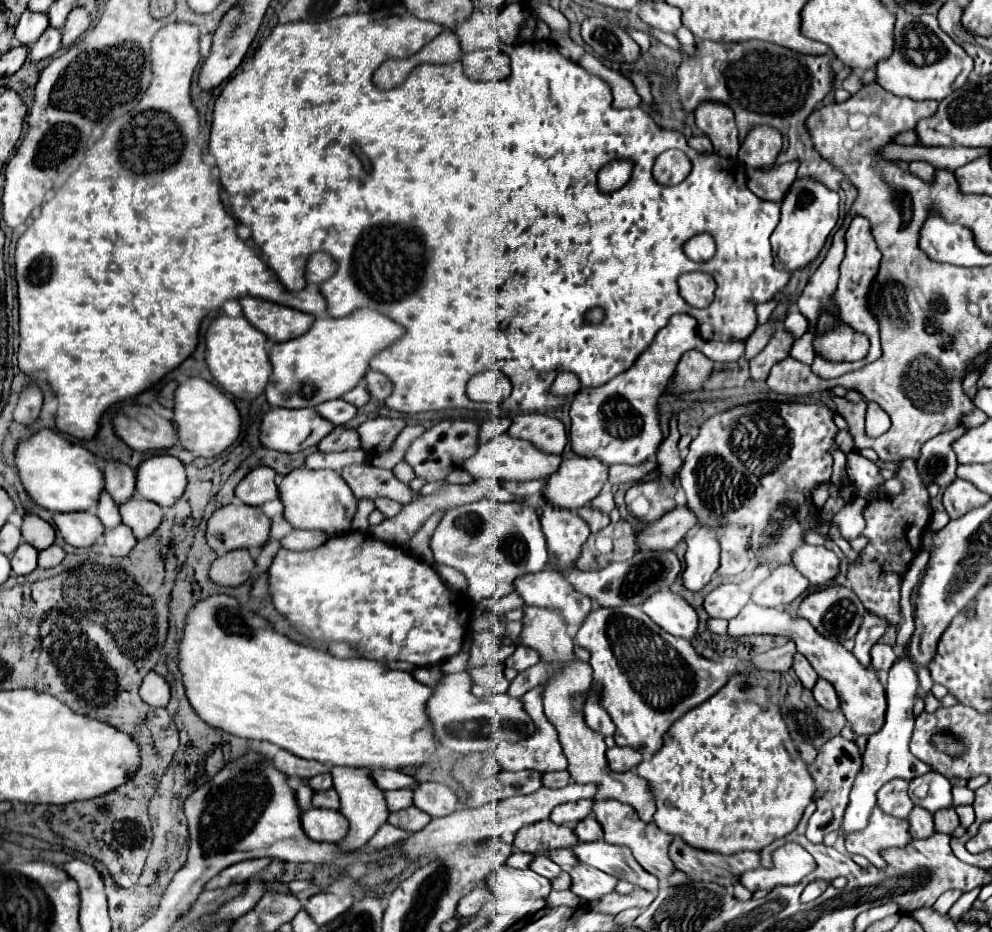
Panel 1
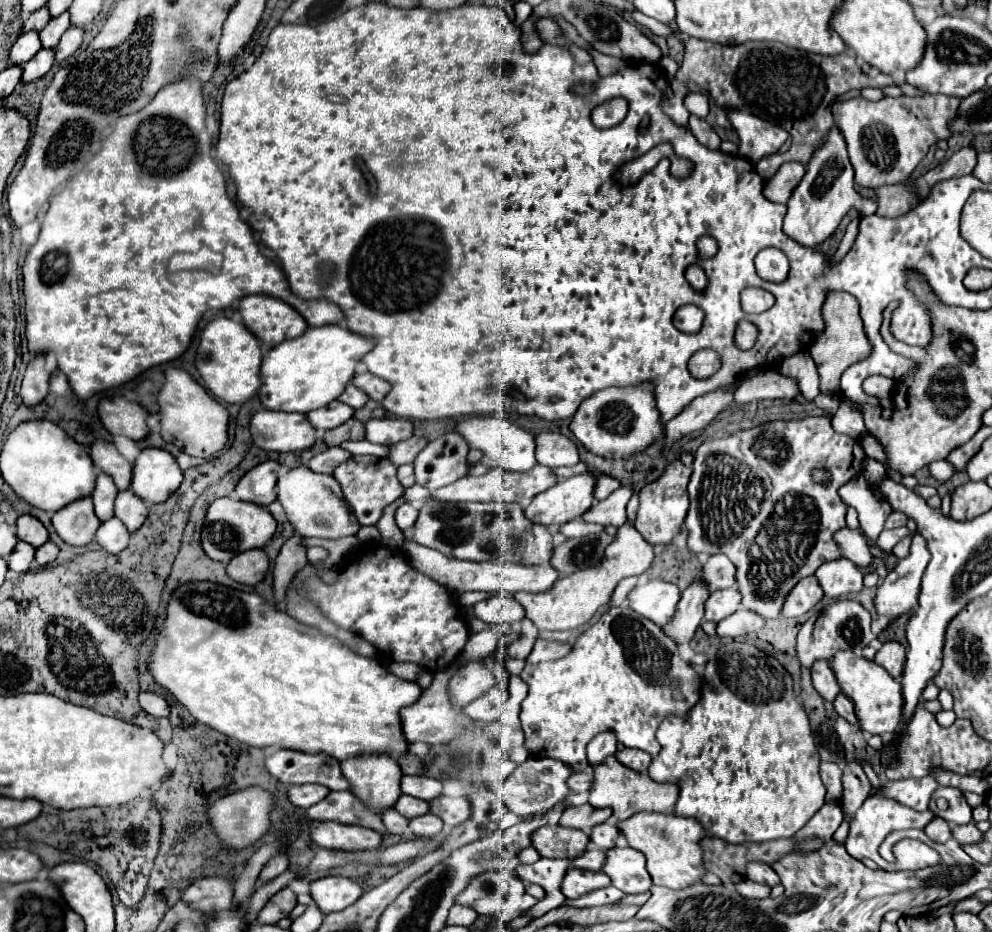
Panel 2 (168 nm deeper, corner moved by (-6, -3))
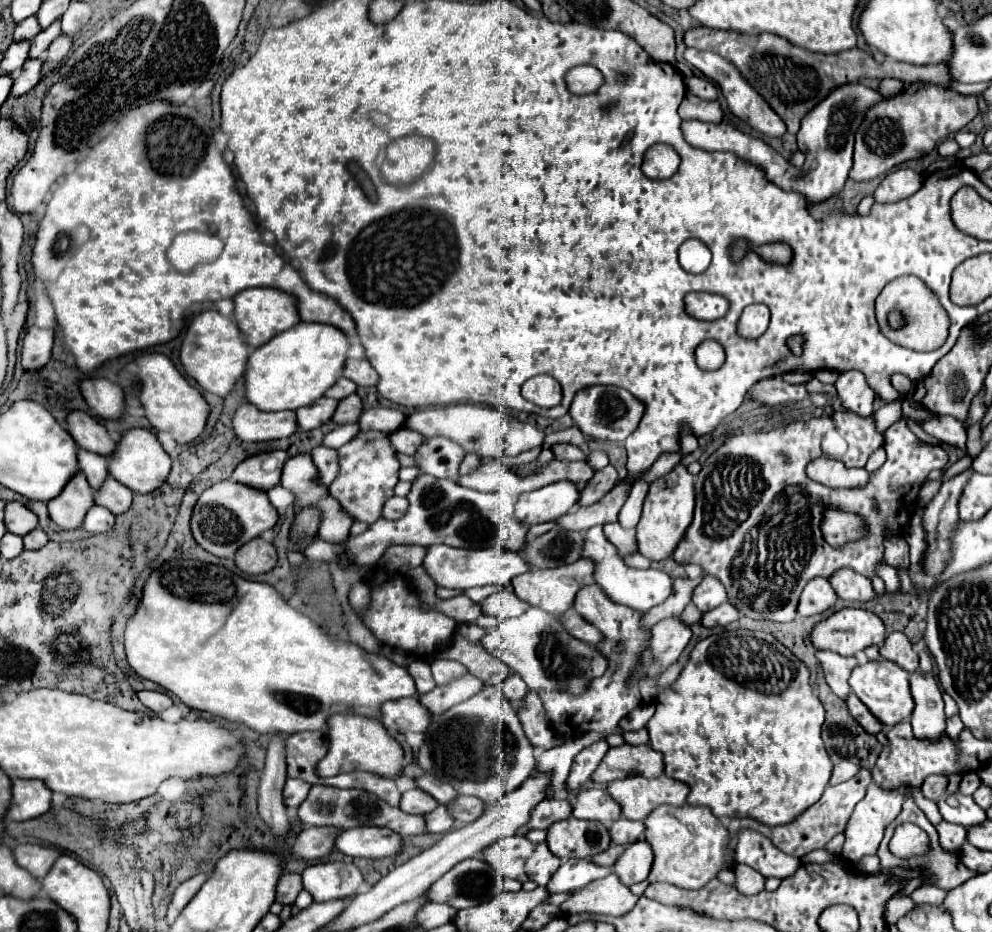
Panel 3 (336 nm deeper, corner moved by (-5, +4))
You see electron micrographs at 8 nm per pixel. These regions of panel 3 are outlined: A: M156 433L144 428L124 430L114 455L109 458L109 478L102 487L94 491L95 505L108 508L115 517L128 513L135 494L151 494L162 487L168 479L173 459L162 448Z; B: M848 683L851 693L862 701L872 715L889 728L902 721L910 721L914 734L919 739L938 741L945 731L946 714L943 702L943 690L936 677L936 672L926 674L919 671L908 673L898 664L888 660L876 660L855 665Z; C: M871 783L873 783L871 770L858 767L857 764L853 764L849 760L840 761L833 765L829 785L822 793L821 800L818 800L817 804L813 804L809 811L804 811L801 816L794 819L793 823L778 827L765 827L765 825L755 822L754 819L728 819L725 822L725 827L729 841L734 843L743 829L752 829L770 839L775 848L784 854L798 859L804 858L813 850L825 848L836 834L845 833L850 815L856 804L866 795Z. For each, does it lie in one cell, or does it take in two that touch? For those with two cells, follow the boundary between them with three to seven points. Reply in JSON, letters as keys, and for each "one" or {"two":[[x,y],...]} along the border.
{"A":{"two":[[109,477],[113,476],[135,493]]},"B":{"two":[[910,674],[908,676],[908,686],[914,705],[911,709],[910,720]]},"C":{"two":[[859,767],[855,774],[845,781],[836,785],[829,785]]}}

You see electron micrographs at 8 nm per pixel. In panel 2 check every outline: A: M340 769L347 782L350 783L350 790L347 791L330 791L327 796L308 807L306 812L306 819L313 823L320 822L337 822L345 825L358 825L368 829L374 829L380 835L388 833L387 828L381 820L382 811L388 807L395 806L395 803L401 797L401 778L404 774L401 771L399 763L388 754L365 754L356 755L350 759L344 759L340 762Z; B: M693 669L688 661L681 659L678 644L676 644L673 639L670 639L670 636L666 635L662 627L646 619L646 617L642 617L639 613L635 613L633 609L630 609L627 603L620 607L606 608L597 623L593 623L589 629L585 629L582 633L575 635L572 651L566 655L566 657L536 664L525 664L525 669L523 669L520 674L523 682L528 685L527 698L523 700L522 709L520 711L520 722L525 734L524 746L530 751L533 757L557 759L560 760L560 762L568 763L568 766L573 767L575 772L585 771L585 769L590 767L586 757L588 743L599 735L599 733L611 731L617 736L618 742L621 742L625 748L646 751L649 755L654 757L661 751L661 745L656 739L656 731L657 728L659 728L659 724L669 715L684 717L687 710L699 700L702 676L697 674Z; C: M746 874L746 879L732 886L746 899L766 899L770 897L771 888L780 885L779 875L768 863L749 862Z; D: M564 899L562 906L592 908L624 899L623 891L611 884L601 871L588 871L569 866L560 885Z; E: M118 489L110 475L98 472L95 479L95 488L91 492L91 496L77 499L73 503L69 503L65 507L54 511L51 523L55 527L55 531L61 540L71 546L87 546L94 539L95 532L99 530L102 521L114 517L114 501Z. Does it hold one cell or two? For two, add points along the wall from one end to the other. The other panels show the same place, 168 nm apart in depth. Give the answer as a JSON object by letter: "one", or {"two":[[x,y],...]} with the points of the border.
{"A":{"two":[[350,790],[371,811],[380,816]]},"B":"one","C":{"two":[[747,878],[766,884],[770,888]]},"D":{"two":[[611,884],[577,898],[566,898]]},"E":{"two":[[90,496],[93,512],[101,522]]}}

